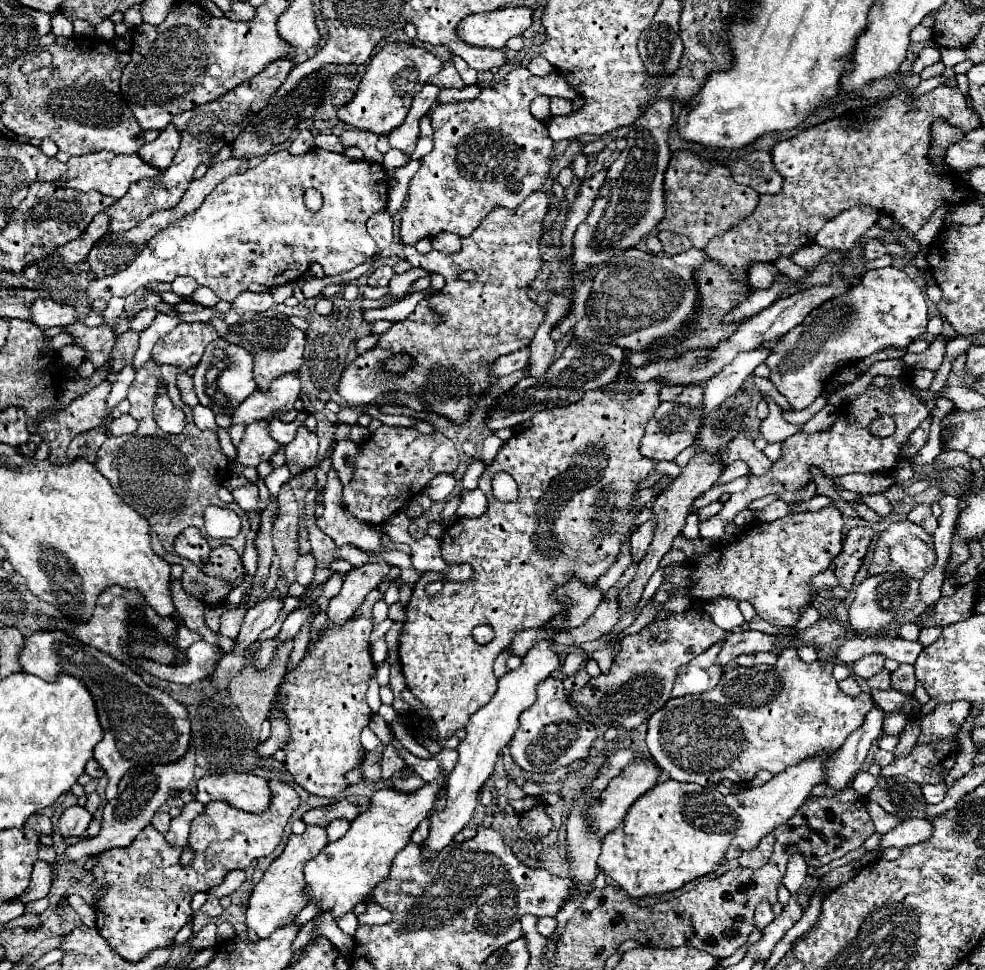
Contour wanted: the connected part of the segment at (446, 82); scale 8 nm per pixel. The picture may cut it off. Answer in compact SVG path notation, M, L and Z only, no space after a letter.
M446 61L444 67L442 67L442 71L438 75L434 75L432 79L428 79L428 81L434 83L434 85L438 85L438 87L456 87L456 89L464 87L464 81L458 75L458 71L456 71L456 67L454 67L452 61Z

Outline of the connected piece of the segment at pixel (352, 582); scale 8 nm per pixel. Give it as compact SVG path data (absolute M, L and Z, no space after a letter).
M384 561L366 563L358 569L348 571L344 575L342 591L334 599L330 599L328 613L326 613L328 621L334 625L346 623L356 613L364 597L384 581L388 571L390 571L390 565Z

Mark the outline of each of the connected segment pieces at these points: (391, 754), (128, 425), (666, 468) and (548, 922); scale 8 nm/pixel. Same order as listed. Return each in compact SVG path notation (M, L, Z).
M390 745L384 753L382 753L382 779L390 779L396 773L400 773L404 769L404 761L398 755L398 751Z
M128 413L112 419L112 423L108 427L110 435L128 435L128 433L134 433L136 429L138 429L138 421Z
M660 461L660 463L656 465L656 471L654 471L648 479L644 479L644 481L640 483L640 489L650 487L652 483L656 483L660 475L670 475L670 477L676 477L676 475L680 475L680 473L682 473L682 467L680 467L676 461Z
M540 917L540 919L536 921L536 929L540 931L540 935L548 937L548 935L556 929L556 919L554 919L554 917Z

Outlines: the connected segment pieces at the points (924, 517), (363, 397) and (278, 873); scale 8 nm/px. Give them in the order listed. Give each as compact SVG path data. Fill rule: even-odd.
M916 505L916 507L908 513L908 519L912 519L912 521L918 523L918 525L922 525L930 535L932 535L934 529L936 529L936 517L932 515L930 505Z
M538 189L516 209L492 209L482 219L480 227L476 227L470 237L462 239L460 251L450 255L436 249L424 255L400 239L406 261L414 267L444 275L446 285L440 295L420 301L414 313L380 335L374 349L358 355L346 367L338 393L348 407L374 403L382 393L396 391L396 403L416 411L434 411L454 423L464 423L460 421L460 403L470 399L476 401L482 389L496 381L496 377L486 373L486 367L500 355L528 347L538 325L544 321L542 307L528 297L528 285L542 265L542 219L550 207L550 197L548 191ZM466 269L478 273L474 283L460 279ZM394 353L410 353L414 357L414 365L404 375L390 375L384 371L384 361Z
M310 825L302 835L290 835L282 855L272 861L272 865L264 871L260 883L254 887L250 895L250 903L246 909L246 927L252 929L260 939L270 937L276 929L286 927L292 923L292 919L304 909L306 901L302 897L302 885L304 885L304 863L308 859L314 859L324 847L328 845L326 829Z

